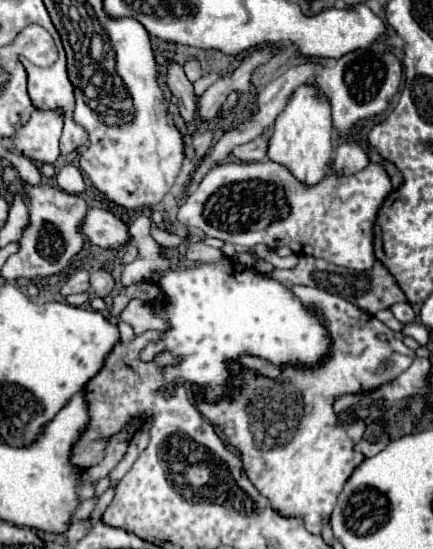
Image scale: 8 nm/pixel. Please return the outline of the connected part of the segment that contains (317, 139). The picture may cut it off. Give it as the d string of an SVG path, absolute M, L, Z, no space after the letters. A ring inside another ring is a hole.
M315 82L301 84L291 94L291 100L287 100L283 112L275 120L267 158L287 166L297 180L301 180L305 184L317 184L325 176L327 162L331 160L331 154L333 154L331 130L333 130L331 108L329 108L327 100L323 100L323 96L319 96L319 88L315 88Z

